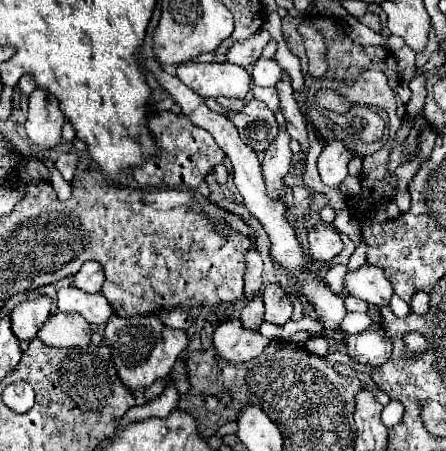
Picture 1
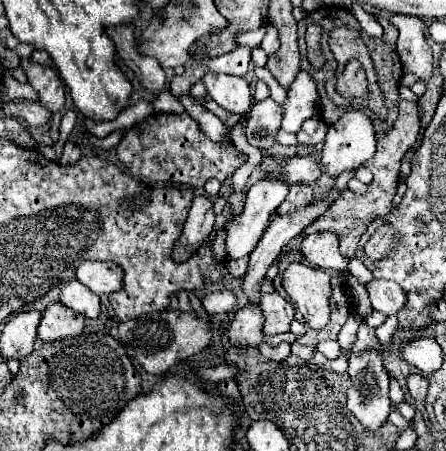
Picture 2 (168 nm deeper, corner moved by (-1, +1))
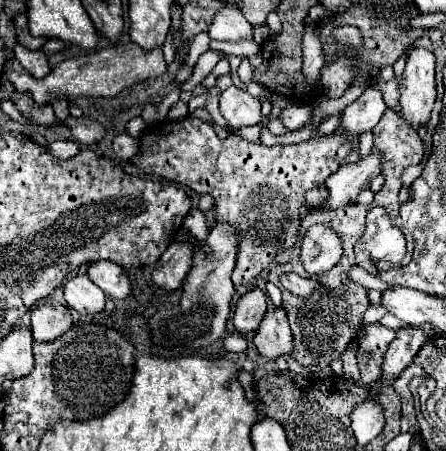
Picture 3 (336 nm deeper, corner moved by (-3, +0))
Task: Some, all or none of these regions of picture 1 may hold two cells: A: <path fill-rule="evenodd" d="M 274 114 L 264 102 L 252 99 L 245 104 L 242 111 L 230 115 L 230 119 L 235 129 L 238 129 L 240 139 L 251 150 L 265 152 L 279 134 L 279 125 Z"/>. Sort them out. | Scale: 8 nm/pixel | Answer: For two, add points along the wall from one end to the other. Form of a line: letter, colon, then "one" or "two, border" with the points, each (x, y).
A: one

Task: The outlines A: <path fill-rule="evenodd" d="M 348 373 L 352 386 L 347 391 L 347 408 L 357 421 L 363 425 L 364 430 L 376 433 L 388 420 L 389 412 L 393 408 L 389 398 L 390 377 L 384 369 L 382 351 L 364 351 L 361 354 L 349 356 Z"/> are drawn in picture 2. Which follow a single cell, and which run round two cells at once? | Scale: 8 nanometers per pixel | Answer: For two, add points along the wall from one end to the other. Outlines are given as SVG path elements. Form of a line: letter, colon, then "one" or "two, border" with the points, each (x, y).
A: one

